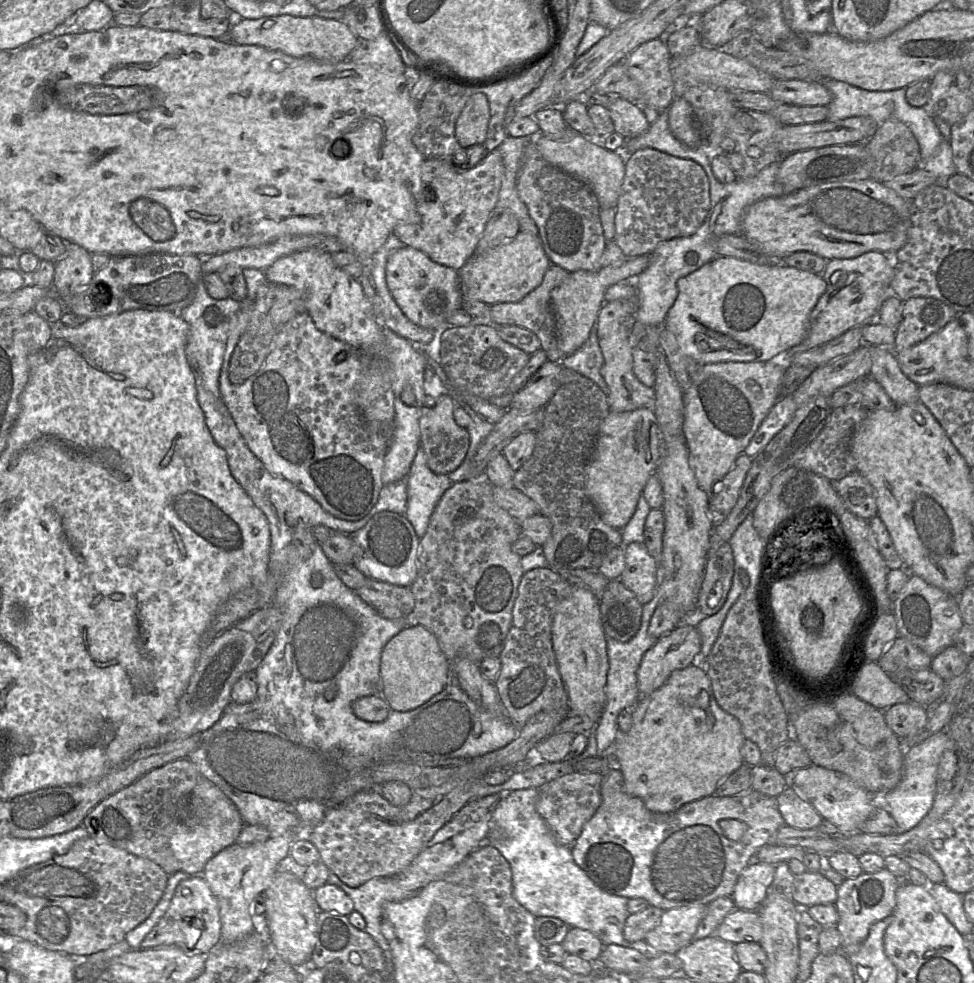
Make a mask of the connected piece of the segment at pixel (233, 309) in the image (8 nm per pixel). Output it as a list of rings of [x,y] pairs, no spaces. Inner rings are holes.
[[[200,280],[198,282],[197,292],[193,301],[177,314],[179,314],[180,317],[188,325],[185,354],[195,378],[197,400],[200,408],[203,411],[205,423],[215,443],[225,450],[228,466],[232,476],[252,499],[255,506],[262,511],[267,519],[271,538],[270,567],[273,564],[284,565],[284,569],[286,571],[285,576],[279,588],[277,589],[272,602],[272,604],[276,605],[281,611],[283,619],[273,643],[271,644],[261,663],[254,671],[256,674],[258,686],[256,698],[252,702],[246,704],[237,704],[230,702],[226,706],[221,718],[212,727],[200,734],[199,746],[188,756],[188,759],[196,765],[196,767],[200,770],[202,776],[208,778],[215,785],[217,785],[233,801],[246,824],[260,824],[265,826],[269,831],[270,837],[277,837],[288,833],[293,835],[294,841],[309,840],[313,829],[323,821],[329,810],[342,805],[357,792],[377,788],[381,784],[392,781],[390,779],[382,780],[380,783],[374,781],[374,773],[381,767],[389,765],[390,763],[434,766],[439,762],[447,759],[458,758],[470,760],[484,755],[488,752],[492,752],[505,747],[517,738],[516,736],[519,733],[519,728],[517,728],[507,717],[497,717],[481,708],[464,692],[464,690],[456,683],[456,681],[449,681],[441,692],[434,695],[427,702],[413,710],[394,711],[391,709],[386,719],[381,722],[367,722],[359,719],[354,714],[352,705],[355,700],[361,697],[378,694],[380,692],[381,657],[385,645],[391,638],[397,635],[406,626],[415,625],[417,623],[413,621],[412,612],[409,615],[402,617],[400,620],[391,620],[382,617],[374,607],[367,604],[360,596],[357,595],[355,591],[348,588],[336,574],[333,563],[323,552],[320,543],[316,540],[312,533],[312,529],[317,525],[323,525],[335,532],[340,532],[351,536],[353,533],[363,528],[367,522],[379,512],[391,511],[398,514],[405,514],[408,500],[407,477],[400,481],[384,485],[380,491],[378,501],[370,513],[359,520],[348,521],[337,518],[328,513],[317,501],[300,490],[292,482],[270,472],[261,462],[261,460],[259,460],[251,452],[249,447],[246,445],[246,441],[238,431],[227,407],[222,400],[219,391],[219,376],[229,334],[231,316],[242,309],[246,304],[246,299],[243,301],[237,301],[230,296],[224,299],[215,299],[211,297],[208,294],[203,281]]]

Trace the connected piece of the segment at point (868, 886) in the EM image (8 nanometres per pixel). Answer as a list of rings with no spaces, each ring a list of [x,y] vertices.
[[[883,868],[875,873],[862,872],[856,878],[846,878],[838,886],[835,907],[838,911],[837,929],[842,937],[840,952],[845,955],[855,953],[865,941],[870,927],[888,916],[896,906],[896,890],[900,880],[889,870]]]

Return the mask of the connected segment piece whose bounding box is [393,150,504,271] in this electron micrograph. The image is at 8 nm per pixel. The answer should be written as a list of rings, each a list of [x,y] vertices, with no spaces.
[[[493,150],[479,164],[465,172],[455,171],[442,160],[425,159],[410,180],[410,191],[421,216],[421,221],[417,224],[397,225],[393,234],[406,246],[418,249],[433,261],[459,271],[474,254],[486,223],[496,208],[503,175],[503,158],[498,150]]]

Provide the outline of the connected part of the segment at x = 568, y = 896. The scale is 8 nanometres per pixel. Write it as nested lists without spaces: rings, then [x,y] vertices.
[[[537,788],[501,791],[503,798],[496,804],[492,814],[493,827],[489,830],[490,846],[498,849],[511,866],[513,895],[535,917],[556,917],[570,927],[588,930],[595,934],[604,946],[617,944],[634,948],[643,954],[652,951],[645,941],[631,943],[623,936],[623,927],[630,913],[628,898],[608,894],[598,888],[574,861],[571,846],[559,843],[545,820],[536,811]]]

